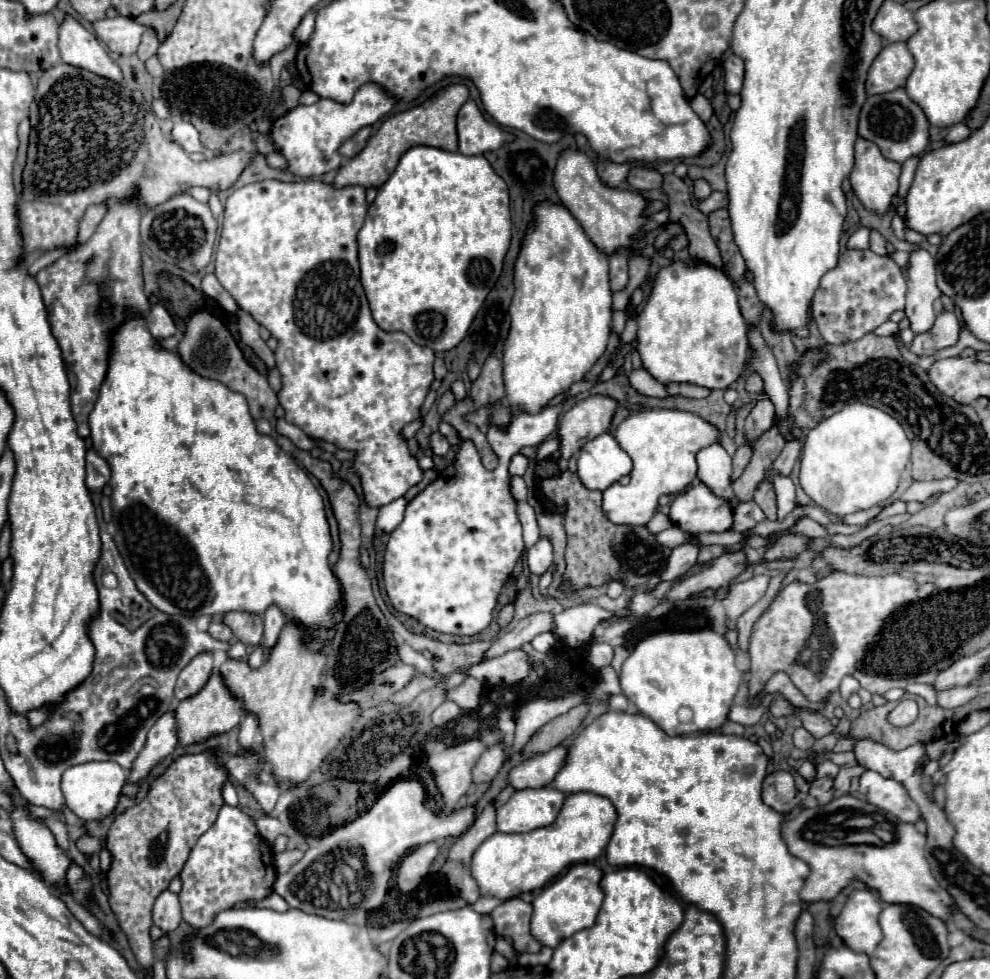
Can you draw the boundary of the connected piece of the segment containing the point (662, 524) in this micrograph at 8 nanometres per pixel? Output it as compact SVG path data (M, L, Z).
M657 512L653 518L651 518L651 522L647 524L647 528L651 530L651 532L663 532L663 530L667 530L667 528L671 528L673 526L673 522L669 520L669 516L665 516L665 514L661 514L661 512Z

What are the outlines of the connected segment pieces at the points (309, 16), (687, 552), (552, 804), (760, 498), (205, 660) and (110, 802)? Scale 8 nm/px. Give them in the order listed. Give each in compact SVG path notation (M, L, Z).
M309 12L305 15L299 27L296 29L294 33L295 42L299 42L299 44L301 44L301 42L309 40L309 36L312 36L314 30L315 30L315 12Z
M695 536L687 538L681 546L673 548L673 552L671 552L671 556L669 556L669 562L667 562L667 570L665 570L661 576L651 578L651 580L645 584L645 588L653 588L659 580L673 580L673 578L683 576L683 572L687 572L687 568L691 568L691 566L697 562L697 556L699 556L701 548L703 548L703 546L701 546L701 542L699 542Z
M547 786L539 790L517 790L497 810L497 832L523 834L543 826L549 826L561 806L565 794Z
M769 480L761 482L755 490L755 496L753 500L759 504L759 508L767 514L769 520L775 520L777 518L777 506L775 506L775 492L773 492L773 484Z
M211 652L197 654L191 660L191 664L187 664L179 674L175 686L175 700L185 700L197 694L205 686L207 678L211 676L211 670L213 670L213 654Z
M87 762L87 764L79 764L79 766L71 766L63 772L63 780L61 780L61 790L65 796L65 804L67 808L77 814L81 820L105 820L109 818L121 798L123 786L127 782L127 770L123 770L119 764L115 762Z

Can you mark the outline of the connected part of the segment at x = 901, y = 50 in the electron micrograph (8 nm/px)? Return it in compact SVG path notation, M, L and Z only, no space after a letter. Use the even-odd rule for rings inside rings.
M905 42L887 44L869 68L869 76L865 82L867 94L883 94L903 86L907 76L911 74L911 68L913 56L909 54Z

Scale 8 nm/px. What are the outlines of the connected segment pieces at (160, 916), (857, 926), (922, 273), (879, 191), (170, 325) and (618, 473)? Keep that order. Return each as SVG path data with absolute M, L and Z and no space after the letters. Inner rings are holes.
M165 890L159 894L153 906L153 924L159 926L165 934L175 930L181 924L181 908L177 894Z
M853 890L835 918L837 936L853 950L871 956L881 940L879 928L879 912L883 910L883 902L869 890Z
M917 250L911 254L909 266L903 268L907 276L907 308L905 314L911 320L911 330L927 332L935 320L933 302L941 296L935 284L935 260L929 252Z
M857 138L855 166L849 174L849 182L867 210L887 212L891 208L891 198L897 192L899 172L899 162L887 160L873 142Z
M155 304L149 314L145 316L145 322L147 322L147 328L151 330L151 334L159 340L163 338L169 338L177 332L177 326L171 318L171 314L167 312L167 308L163 304Z
M601 434L581 448L577 474L589 490L607 490L633 470L629 454L611 434Z

